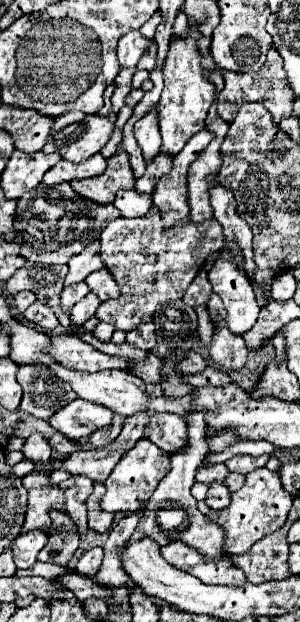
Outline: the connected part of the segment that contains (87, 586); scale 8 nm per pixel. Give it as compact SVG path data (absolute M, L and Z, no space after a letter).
M69 572L69 574L61 576L57 582L59 582L65 590L75 592L81 602L85 602L85 600L91 598L91 596L97 596L97 598L103 598L103 600L105 600L107 594L109 594L109 590L107 590L105 586L99 586L99 584L91 582L87 576L81 576L81 574L75 574L75 572Z

